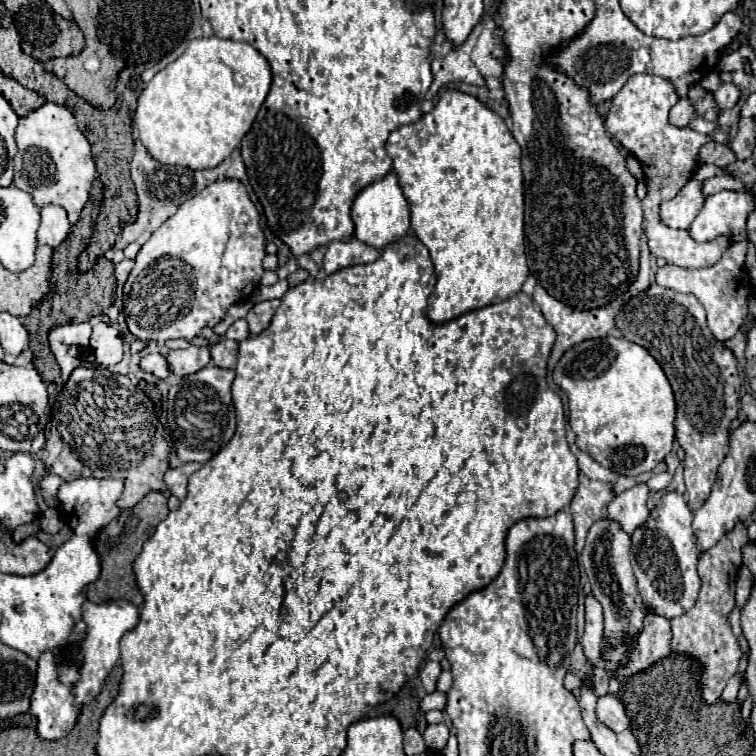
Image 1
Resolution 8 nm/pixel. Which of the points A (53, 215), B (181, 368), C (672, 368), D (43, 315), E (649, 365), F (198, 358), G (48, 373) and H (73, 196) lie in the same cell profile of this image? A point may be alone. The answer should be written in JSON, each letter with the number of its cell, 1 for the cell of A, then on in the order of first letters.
{"A":1,"B":2,"C":3,"D":4,"E":5,"F":2,"G":4,"H":6}

